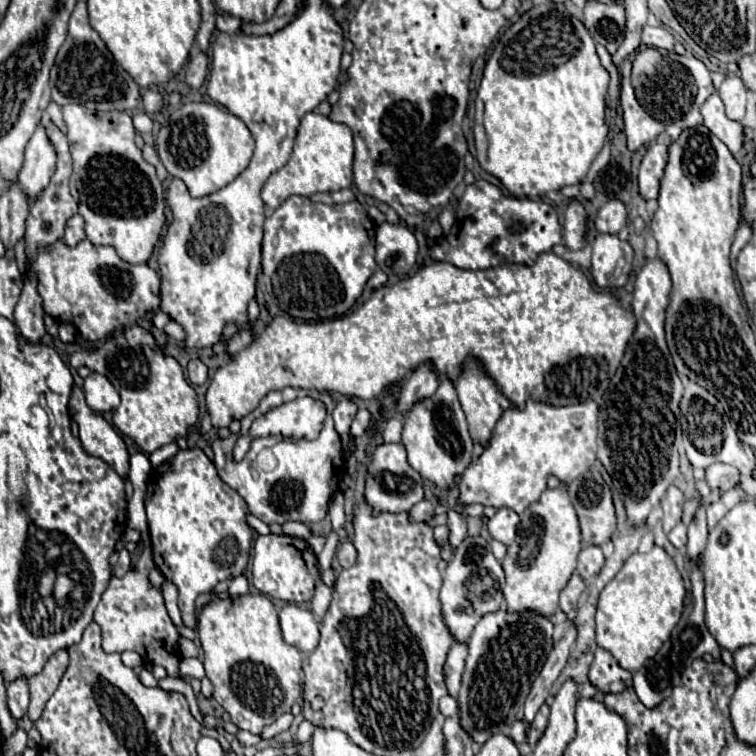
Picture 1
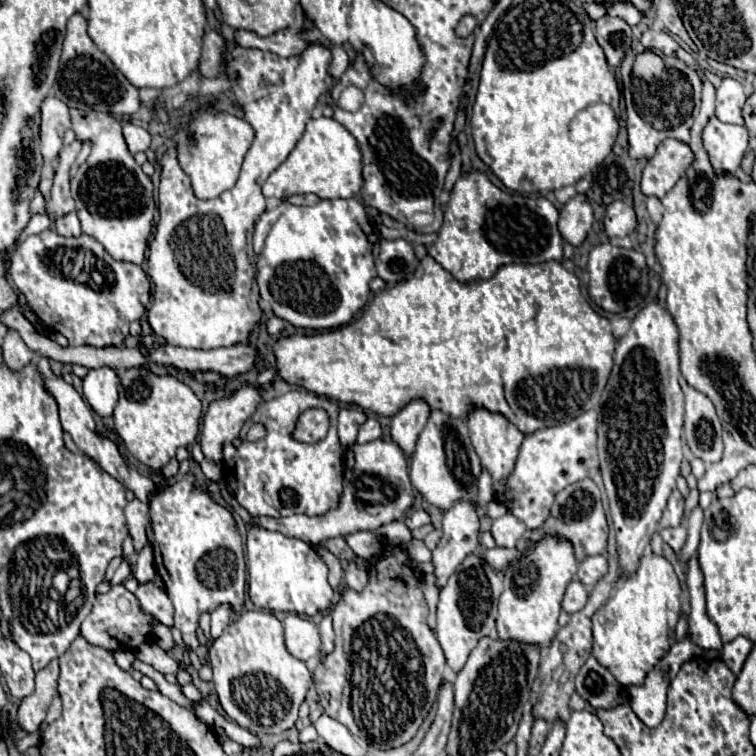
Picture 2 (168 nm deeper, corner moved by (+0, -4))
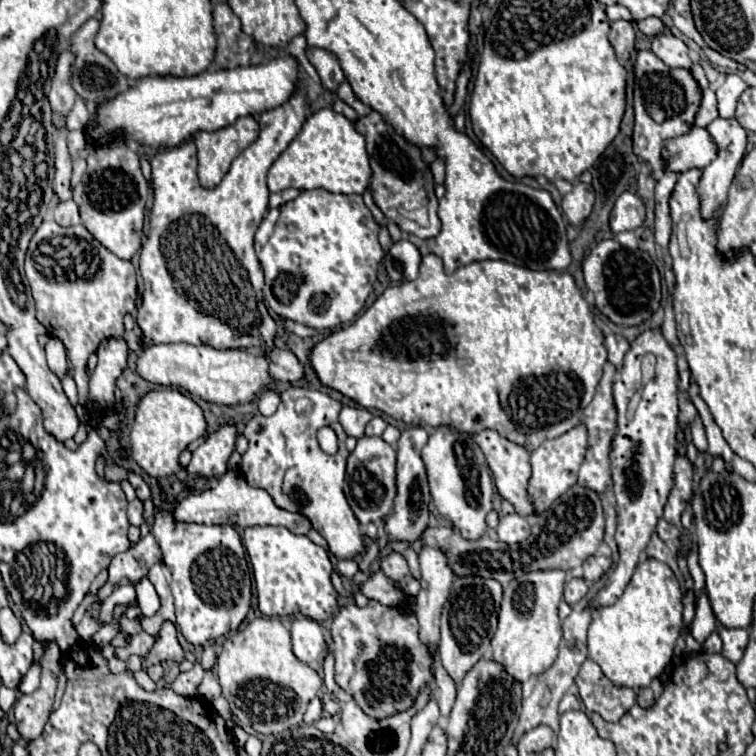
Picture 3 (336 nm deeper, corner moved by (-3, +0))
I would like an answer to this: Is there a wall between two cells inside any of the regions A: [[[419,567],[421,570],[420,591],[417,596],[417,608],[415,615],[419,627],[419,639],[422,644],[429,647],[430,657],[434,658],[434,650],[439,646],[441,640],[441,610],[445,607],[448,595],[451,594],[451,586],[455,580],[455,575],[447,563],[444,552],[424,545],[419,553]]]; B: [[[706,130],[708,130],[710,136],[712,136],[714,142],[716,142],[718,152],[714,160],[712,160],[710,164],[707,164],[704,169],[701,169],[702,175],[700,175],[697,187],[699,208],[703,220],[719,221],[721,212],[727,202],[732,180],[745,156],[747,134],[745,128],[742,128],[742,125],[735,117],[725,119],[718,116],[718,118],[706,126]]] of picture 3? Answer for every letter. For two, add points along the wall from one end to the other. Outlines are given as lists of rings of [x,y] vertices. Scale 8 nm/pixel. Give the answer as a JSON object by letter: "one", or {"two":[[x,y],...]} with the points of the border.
{"A":"one","B":"one"}

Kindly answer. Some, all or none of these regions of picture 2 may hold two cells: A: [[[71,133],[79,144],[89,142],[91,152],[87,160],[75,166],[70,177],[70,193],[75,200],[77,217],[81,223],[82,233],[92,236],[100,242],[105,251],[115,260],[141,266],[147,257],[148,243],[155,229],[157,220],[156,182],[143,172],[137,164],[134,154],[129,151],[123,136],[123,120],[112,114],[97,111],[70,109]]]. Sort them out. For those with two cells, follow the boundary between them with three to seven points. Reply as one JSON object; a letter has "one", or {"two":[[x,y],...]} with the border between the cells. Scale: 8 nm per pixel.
{"A":"one"}

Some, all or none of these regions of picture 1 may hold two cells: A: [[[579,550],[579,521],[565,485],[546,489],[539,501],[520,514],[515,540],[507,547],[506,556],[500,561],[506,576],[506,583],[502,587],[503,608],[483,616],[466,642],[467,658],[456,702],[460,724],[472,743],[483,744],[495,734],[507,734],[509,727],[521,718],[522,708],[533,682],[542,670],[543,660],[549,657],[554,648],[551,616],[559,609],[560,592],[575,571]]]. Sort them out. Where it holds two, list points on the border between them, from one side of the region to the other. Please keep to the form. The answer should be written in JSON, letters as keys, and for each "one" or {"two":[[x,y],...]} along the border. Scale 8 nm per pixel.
{"A":{"two":[[502,608],[508,612],[530,610],[550,619]]}}

